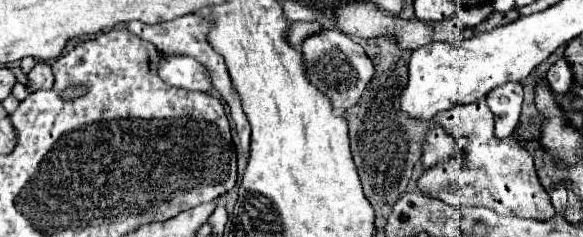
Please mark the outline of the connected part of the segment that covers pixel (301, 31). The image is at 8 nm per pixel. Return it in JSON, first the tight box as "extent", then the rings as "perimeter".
{"extent":[288,21,324,47],"perimeter":[[[312,21],[312,23],[290,23],[288,41],[290,41],[290,45],[300,47],[300,45],[302,45],[302,41],[304,41],[308,35],[320,33],[322,29],[324,29],[324,27],[322,27],[318,21]]]}

